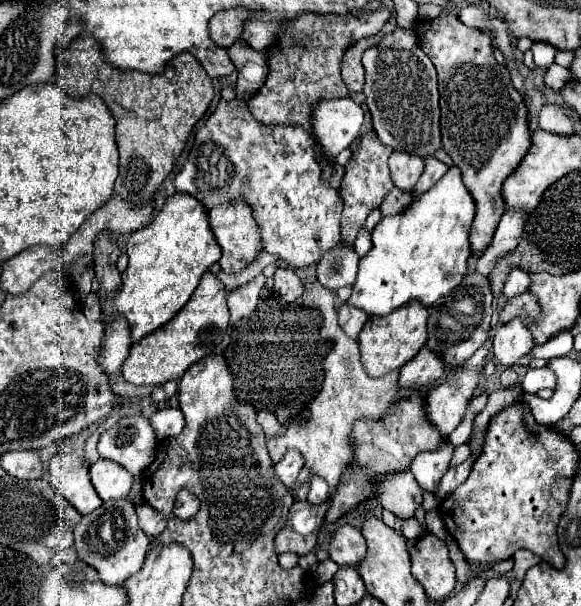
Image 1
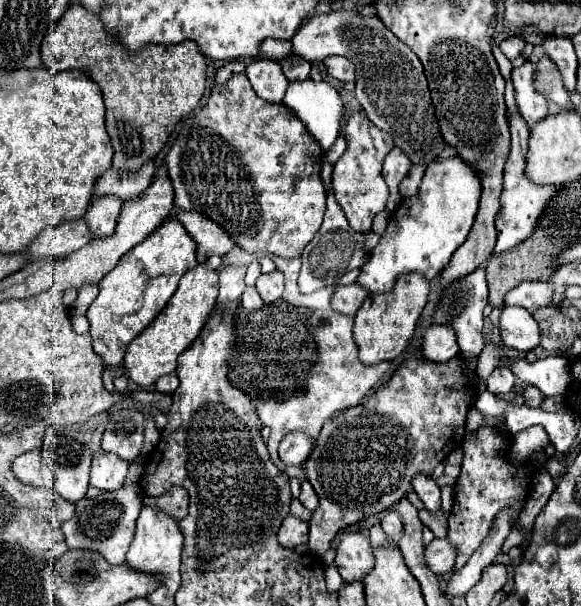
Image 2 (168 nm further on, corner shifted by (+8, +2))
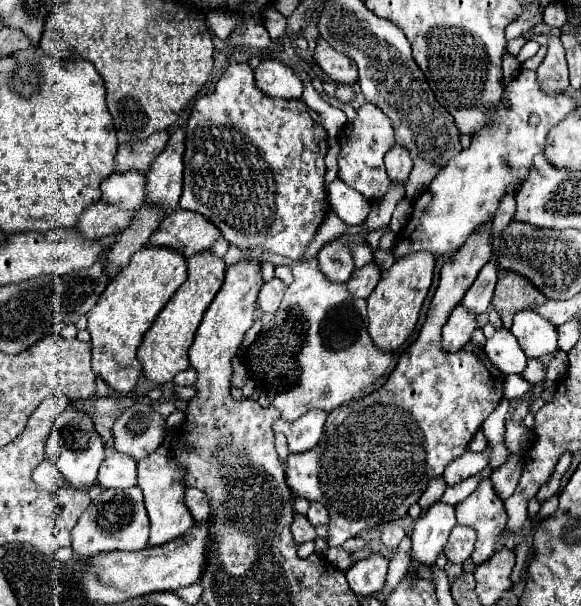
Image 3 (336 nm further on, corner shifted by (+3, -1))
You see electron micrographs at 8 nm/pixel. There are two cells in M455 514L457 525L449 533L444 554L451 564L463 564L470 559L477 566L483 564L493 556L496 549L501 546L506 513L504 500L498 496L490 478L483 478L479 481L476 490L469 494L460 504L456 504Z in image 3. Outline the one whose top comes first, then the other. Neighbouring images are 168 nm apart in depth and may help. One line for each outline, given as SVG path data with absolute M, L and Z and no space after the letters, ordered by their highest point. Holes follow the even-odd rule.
M483 478L479 481L476 490L469 494L460 504L456 504L455 514L457 525L472 528L476 532L476 542L470 560L477 566L483 564L493 556L496 549L501 546L504 526L506 523L506 513L504 510L504 500L498 496L490 478Z
M454 526L449 533L444 548L444 554L448 562L462 565L467 559L470 559L476 539L476 532L472 531L472 528Z

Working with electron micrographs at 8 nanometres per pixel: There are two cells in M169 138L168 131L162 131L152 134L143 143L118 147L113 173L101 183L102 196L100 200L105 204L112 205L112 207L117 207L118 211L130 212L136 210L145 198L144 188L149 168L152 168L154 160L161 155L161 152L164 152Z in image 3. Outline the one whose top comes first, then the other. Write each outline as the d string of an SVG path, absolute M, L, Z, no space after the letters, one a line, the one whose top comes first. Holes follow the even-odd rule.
M162 131L152 134L143 143L118 147L114 161L114 175L126 175L129 171L147 175L154 160L161 155L161 152L164 152L169 138L168 131Z
M129 171L126 175L112 173L101 183L101 201L117 207L118 211L136 210L145 198L146 175Z

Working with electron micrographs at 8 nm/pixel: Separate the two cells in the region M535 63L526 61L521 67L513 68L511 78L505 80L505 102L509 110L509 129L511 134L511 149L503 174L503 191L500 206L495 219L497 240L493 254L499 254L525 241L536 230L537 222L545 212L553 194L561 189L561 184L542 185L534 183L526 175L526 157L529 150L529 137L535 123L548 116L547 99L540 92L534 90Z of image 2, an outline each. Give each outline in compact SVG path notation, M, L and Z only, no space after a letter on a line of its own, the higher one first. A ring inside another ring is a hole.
M527 60L521 67L513 68L510 78L516 105L520 116L528 125L528 130L532 130L535 123L549 115L547 99L533 87L535 69L535 63Z
M505 80L505 102L509 110L510 122L509 129L511 134L511 149L503 174L503 191L500 197L500 206L495 219L497 240L493 249L493 254L499 254L507 249L511 249L525 241L536 230L537 222L545 212L549 202L552 202L553 194L561 189L561 184L542 185L534 183L526 175L526 157L529 150L529 137L531 130L520 116L520 111L514 98L512 80Z

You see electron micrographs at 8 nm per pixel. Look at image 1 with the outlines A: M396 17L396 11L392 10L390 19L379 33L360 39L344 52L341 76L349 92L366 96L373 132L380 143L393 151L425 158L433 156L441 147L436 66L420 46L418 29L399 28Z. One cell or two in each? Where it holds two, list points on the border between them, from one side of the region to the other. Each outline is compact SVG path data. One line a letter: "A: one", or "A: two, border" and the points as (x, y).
A: two, border (399, 28), (386, 34), (363, 53), (363, 92)

